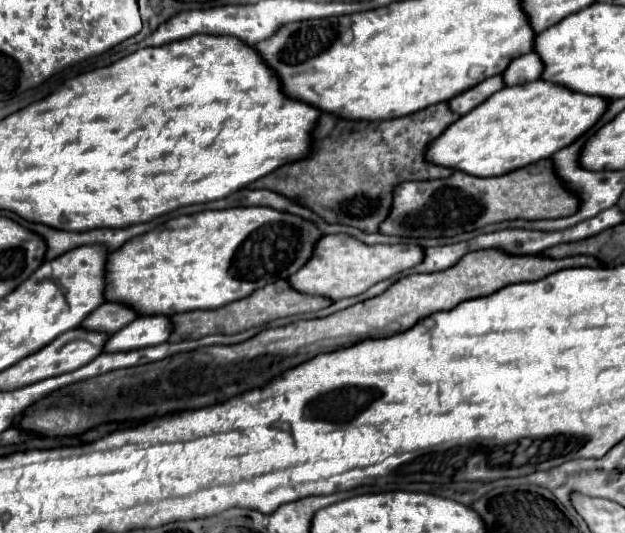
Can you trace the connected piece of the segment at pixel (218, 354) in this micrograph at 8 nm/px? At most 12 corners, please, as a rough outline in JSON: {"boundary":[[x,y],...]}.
{"boundary":[[472,251],[322,319],[110,371],[32,403],[20,429],[224,403],[284,371],[568,267]]}

